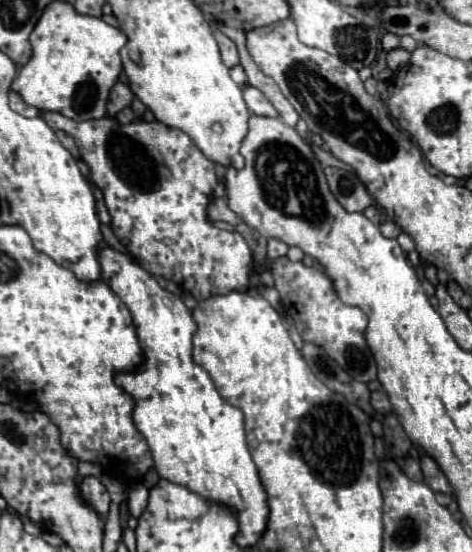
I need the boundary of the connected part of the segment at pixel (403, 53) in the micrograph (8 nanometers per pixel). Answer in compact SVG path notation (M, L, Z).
M398 47L398 49L390 51L390 53L386 55L386 59L388 59L388 67L390 67L392 71L396 71L396 69L400 69L402 65L406 65L406 63L408 63L408 59L410 59L410 53L408 53L406 49Z

